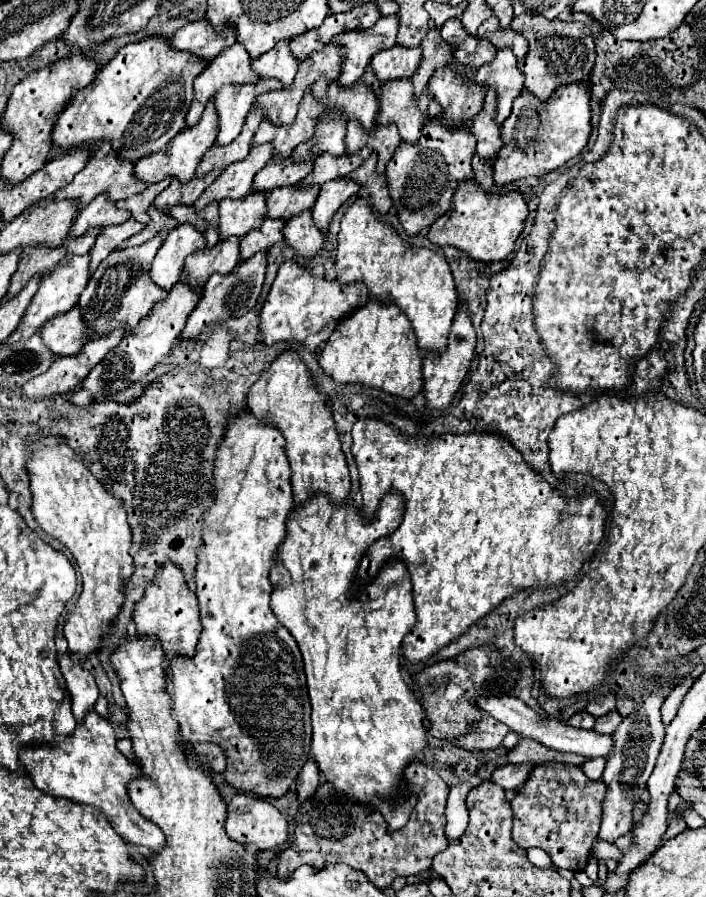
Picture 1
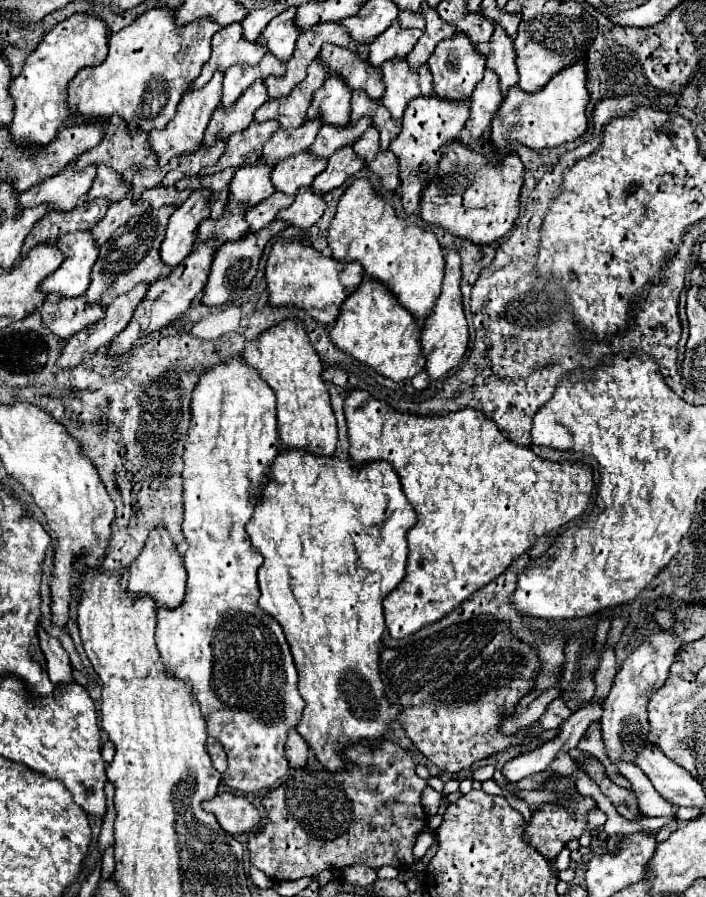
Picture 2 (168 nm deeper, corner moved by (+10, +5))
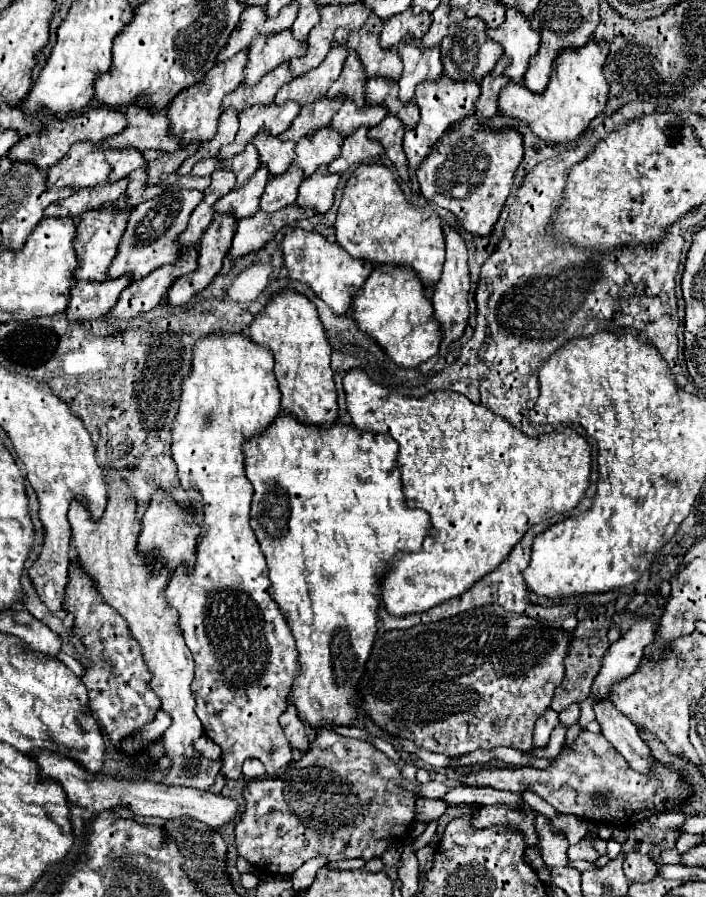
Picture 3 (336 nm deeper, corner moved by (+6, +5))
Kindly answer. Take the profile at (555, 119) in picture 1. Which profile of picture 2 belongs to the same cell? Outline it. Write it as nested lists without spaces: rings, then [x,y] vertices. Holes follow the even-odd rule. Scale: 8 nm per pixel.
[[[580,60],[572,66],[566,66],[554,76],[540,92],[528,94],[514,86],[498,114],[492,122],[492,142],[496,148],[506,148],[508,142],[518,140],[528,148],[542,150],[550,146],[558,146],[564,142],[572,142],[586,132],[586,104],[590,102],[590,94],[586,90],[586,64]]]

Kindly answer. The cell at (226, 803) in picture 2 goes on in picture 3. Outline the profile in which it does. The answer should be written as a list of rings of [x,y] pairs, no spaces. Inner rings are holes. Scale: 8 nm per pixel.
[[[38,754],[38,758],[34,758],[34,760],[42,768],[44,776],[54,776],[62,784],[62,788],[72,804],[88,808],[88,812],[102,812],[102,810],[110,810],[118,804],[124,804],[140,816],[180,818],[180,816],[188,814],[200,822],[206,822],[212,828],[222,828],[222,826],[230,824],[238,814],[238,802],[234,798],[228,798],[222,794],[202,792],[202,790],[184,788],[184,786],[172,788],[172,786],[162,786],[160,782],[152,782],[152,780],[114,780],[104,774],[90,776],[86,770],[82,770],[82,766],[78,766],[76,762],[70,762],[68,758],[60,758],[58,754]]]

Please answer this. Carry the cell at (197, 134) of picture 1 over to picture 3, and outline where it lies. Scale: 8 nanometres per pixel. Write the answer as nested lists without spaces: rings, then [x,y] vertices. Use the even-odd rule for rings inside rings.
[[[246,50],[238,52],[234,58],[230,58],[228,62],[220,62],[216,64],[198,84],[188,86],[186,90],[182,90],[174,102],[168,108],[168,120],[170,120],[170,134],[172,136],[180,136],[180,146],[188,146],[192,142],[206,142],[210,138],[214,138],[216,134],[216,126],[218,126],[218,118],[222,114],[220,104],[222,98],[236,90],[242,84],[242,70],[246,64]]]

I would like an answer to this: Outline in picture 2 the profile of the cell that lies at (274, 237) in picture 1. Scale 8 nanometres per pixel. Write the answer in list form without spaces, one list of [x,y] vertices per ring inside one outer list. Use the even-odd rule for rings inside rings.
[[[274,192],[270,198],[262,200],[254,210],[246,212],[246,222],[250,224],[250,232],[262,230],[264,226],[268,226],[276,218],[276,214],[282,208],[290,206],[292,202],[294,202],[294,198],[286,198],[286,194],[278,194],[278,192]]]

